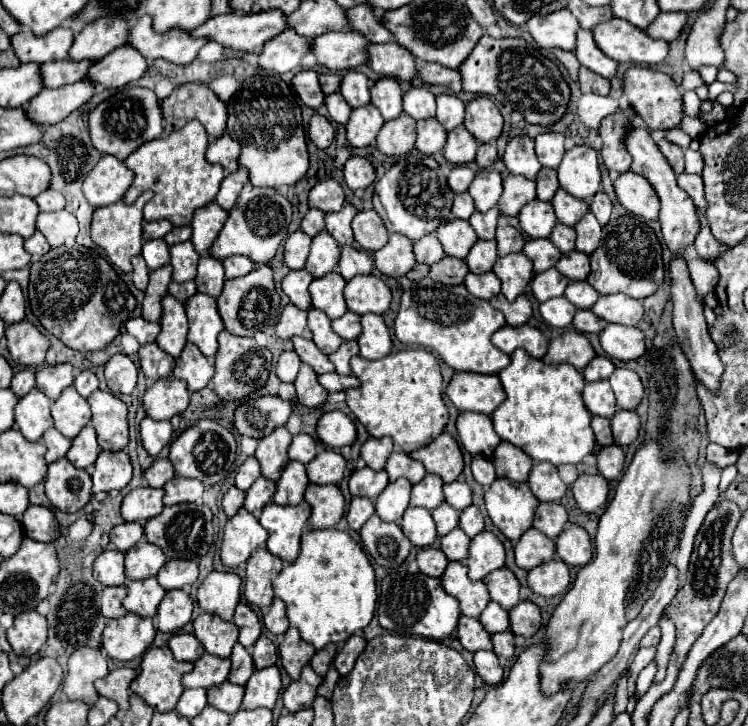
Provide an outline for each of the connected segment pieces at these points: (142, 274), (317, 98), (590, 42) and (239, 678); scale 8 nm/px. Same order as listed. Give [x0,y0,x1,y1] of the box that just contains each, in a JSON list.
[[131,256,149,290],[293,70,325,108],[573,28,617,78],[229,642,255,686]]

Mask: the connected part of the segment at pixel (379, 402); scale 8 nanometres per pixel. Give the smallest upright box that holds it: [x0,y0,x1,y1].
[345,348,449,454]

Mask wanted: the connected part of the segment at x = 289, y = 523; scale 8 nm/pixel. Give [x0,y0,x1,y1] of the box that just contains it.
[259,502,311,562]

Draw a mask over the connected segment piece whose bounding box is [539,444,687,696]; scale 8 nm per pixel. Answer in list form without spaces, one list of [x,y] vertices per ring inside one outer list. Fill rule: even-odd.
[[[643,444],[625,470],[615,498],[599,518],[595,558],[585,564],[571,590],[555,608],[545,634],[545,658],[539,666],[541,692],[557,694],[567,684],[579,684],[599,672],[619,650],[623,628],[651,598],[683,528],[683,496],[687,494],[687,468],[663,466],[655,444]]]

